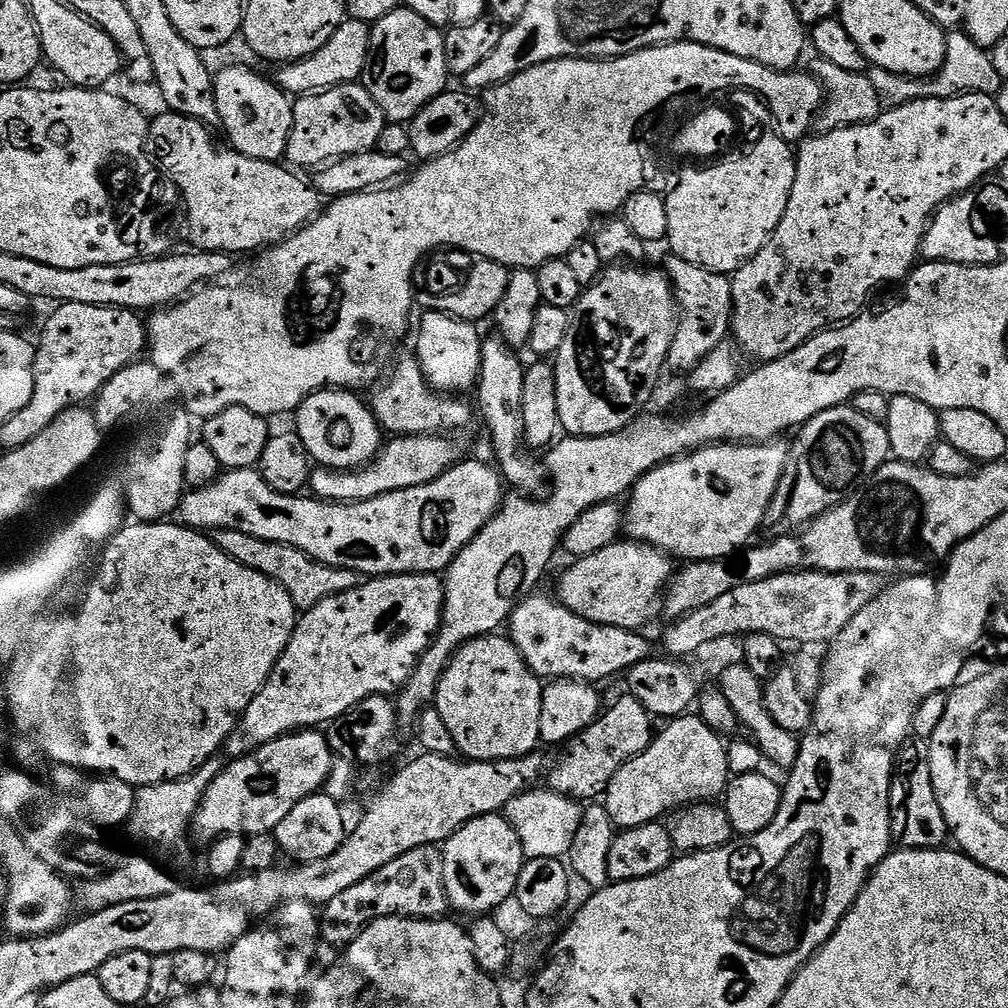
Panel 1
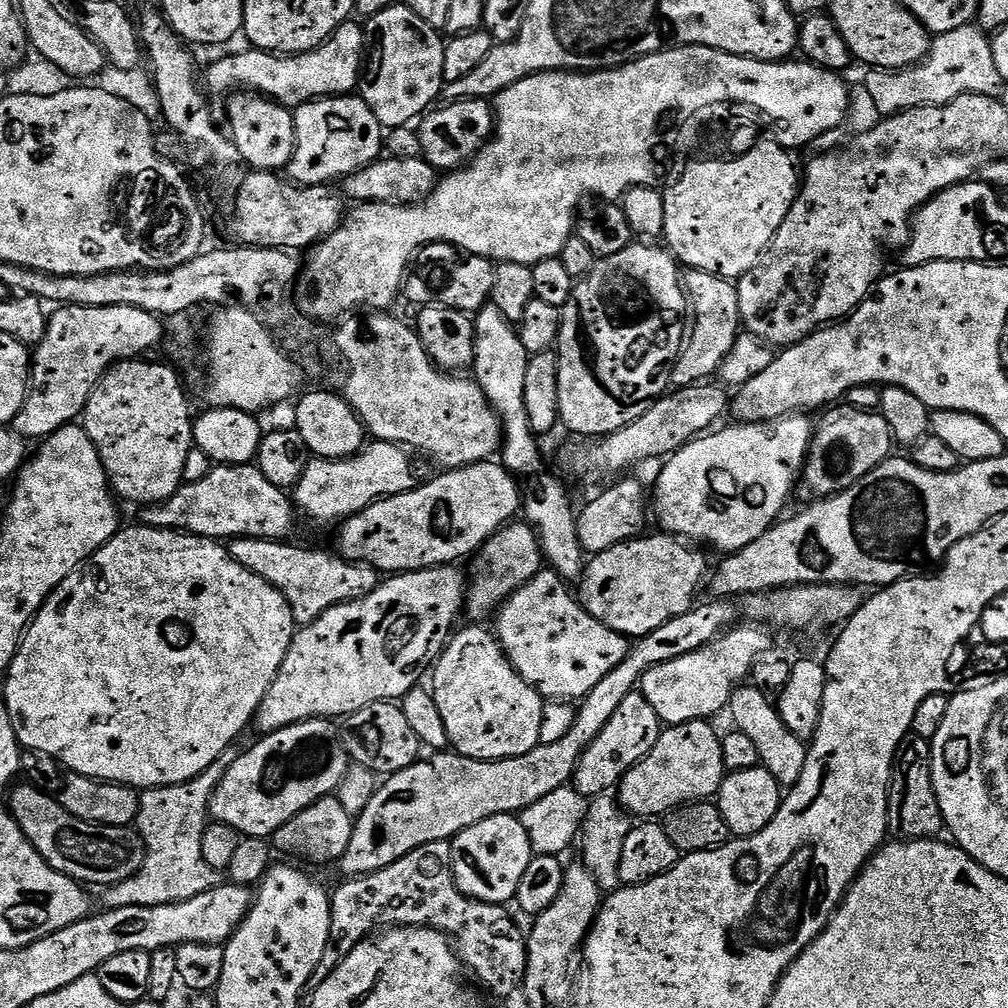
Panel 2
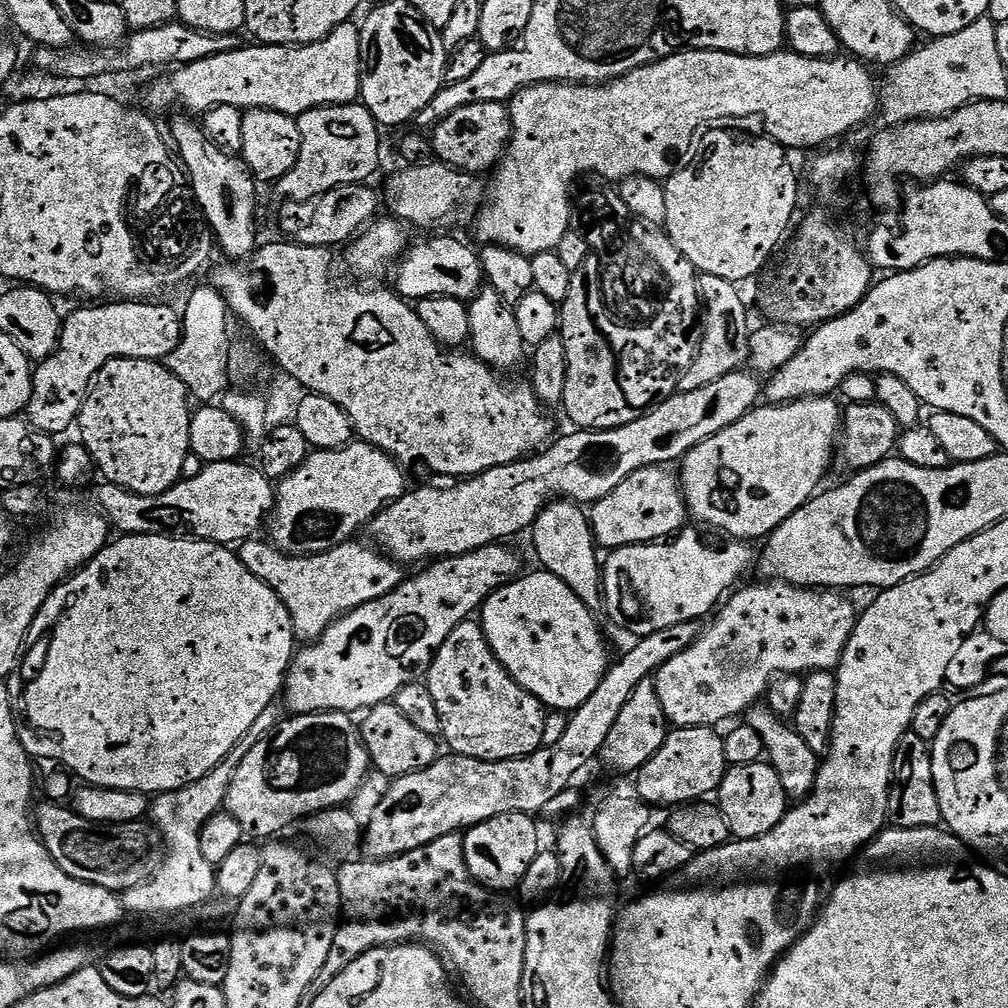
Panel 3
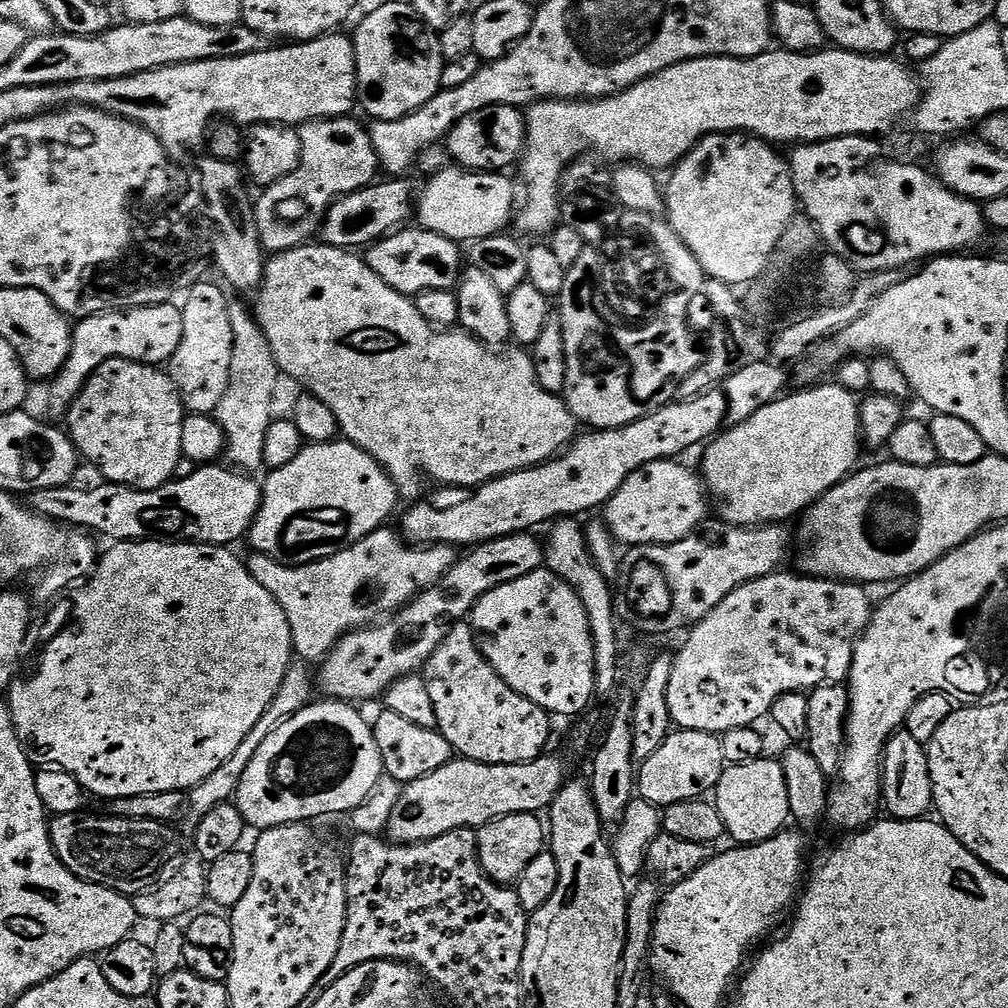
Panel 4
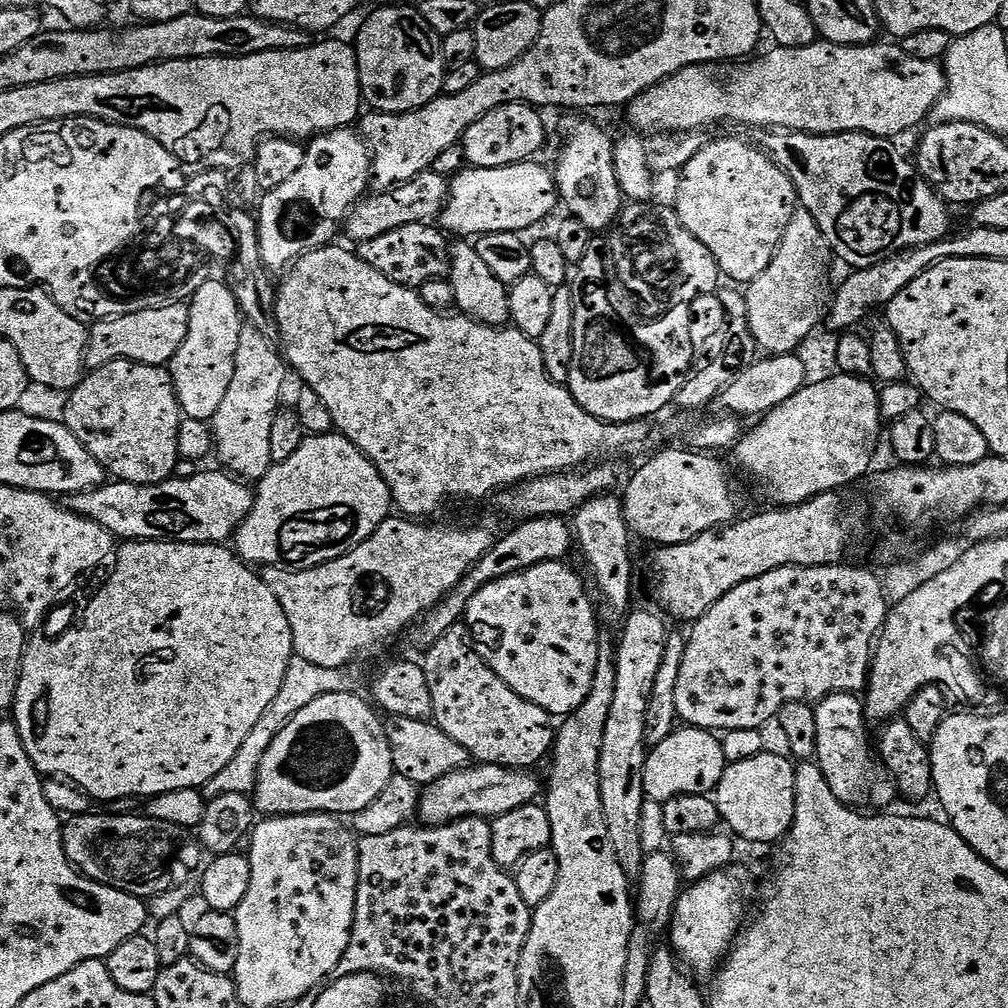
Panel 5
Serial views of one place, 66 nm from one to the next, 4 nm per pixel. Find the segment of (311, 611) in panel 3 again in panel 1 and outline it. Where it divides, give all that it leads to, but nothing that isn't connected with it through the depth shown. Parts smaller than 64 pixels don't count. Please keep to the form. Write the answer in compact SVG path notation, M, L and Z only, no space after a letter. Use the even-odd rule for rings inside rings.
M225 528L211 529L210 538L230 558L242 562L242 566L250 566L250 570L258 570L258 574L266 574L288 589L294 606L301 613L309 612L314 606L318 606L318 602L334 594L342 594L346 590L355 588L358 583L356 573L319 564L302 550L286 546L282 542L266 542L262 538L254 538L254 534L242 534L242 530Z

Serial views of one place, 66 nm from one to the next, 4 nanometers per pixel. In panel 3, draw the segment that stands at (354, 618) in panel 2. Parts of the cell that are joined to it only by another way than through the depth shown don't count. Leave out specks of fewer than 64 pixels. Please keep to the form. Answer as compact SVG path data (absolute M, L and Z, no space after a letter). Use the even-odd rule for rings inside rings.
M507 543L491 544L490 546L482 546L473 552L467 552L461 556L445 556L437 559L435 562L429 563L428 568L421 576L409 575L394 589L390 594L386 594L382 598L378 598L374 602L366 602L362 606L358 606L353 612L348 612L345 616L340 616L334 623L326 629L323 634L316 639L315 642L309 643L307 646L301 647L299 651L292 657L292 664L288 667L288 675L284 678L284 686L282 689L282 704L289 713L305 716L311 712L347 712L349 714L359 713L361 710L367 710L395 701L398 690L402 690L402 686L417 683L427 673L428 668L432 665L432 659L436 657L436 651L442 646L442 642L446 642L446 638L450 638L450 634L463 620L469 619L483 605L488 597L493 596L499 588L503 588L505 584L512 583L521 575L520 556L514 549L508 548Z

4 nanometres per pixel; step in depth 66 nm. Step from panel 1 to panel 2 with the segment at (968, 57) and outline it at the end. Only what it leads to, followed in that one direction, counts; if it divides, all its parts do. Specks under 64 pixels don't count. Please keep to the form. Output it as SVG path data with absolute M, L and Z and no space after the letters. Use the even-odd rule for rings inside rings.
M976 22L939 33L928 55L917 64L908 68L872 68L869 73L862 84L870 90L870 98L874 98L881 117L896 116L922 106L942 106L966 94L999 97L1006 84L998 74L989 33Z

